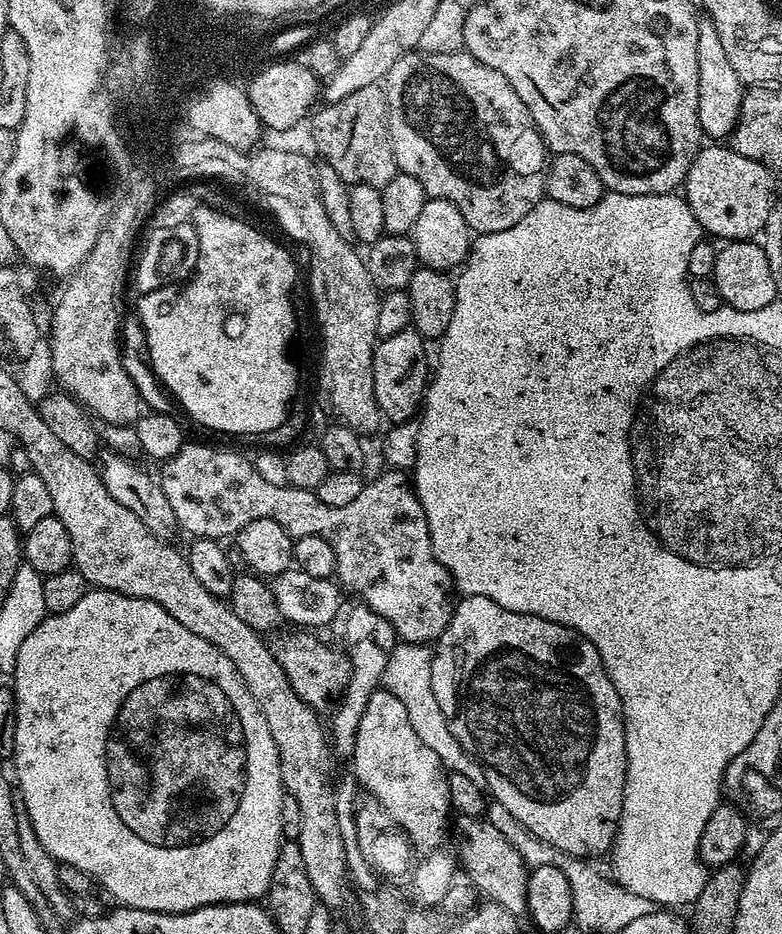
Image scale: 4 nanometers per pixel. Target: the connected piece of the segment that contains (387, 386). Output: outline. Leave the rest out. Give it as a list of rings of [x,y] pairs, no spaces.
[[[411,326],[398,330],[398,334],[383,337],[377,343],[372,359],[374,398],[380,407],[381,417],[389,425],[404,424],[421,411],[430,379],[430,358],[428,362],[428,352],[424,347],[424,337]]]

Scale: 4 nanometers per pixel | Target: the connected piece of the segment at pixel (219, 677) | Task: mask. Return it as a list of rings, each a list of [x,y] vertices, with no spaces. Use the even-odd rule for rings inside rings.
[[[97,588],[97,589],[95,589],[95,590],[89,590],[89,592],[88,592],[88,593],[86,593],[86,595],[85,595],[85,596],[84,596],[84,597],[83,597],[83,598],[82,598],[82,602],[78,602],[78,606],[73,606],[73,608],[71,608],[71,609],[70,609],[70,610],[66,610],[66,611],[65,611],[65,612],[63,612],[63,613],[62,613],[62,614],[58,614],[58,615],[57,615],[57,616],[54,616],[54,615],[49,615],[49,616],[48,616],[48,617],[47,617],[47,620],[46,620],[46,622],[45,622],[45,623],[42,623],[42,624],[39,624],[39,625],[38,625],[38,627],[37,627],[37,628],[35,628],[35,629],[34,629],[34,630],[33,630],[33,632],[32,632],[32,633],[30,633],[30,635],[28,635],[28,637],[27,637],[27,638],[26,638],[26,642],[22,642],[22,650],[18,650],[18,662],[17,662],[17,663],[16,663],[16,671],[15,671],[15,673],[14,673],[14,679],[16,679],[16,684],[15,684],[15,683],[14,683],[14,691],[15,691],[15,694],[16,694],[16,717],[17,717],[17,718],[18,718],[18,730],[17,730],[17,731],[16,731],[16,733],[15,733],[15,734],[14,734],[14,765],[15,765],[15,764],[16,764],[16,776],[15,776],[15,772],[14,772],[14,780],[15,780],[15,783],[16,783],[16,784],[17,784],[17,785],[18,785],[18,796],[19,796],[19,799],[20,799],[20,796],[21,796],[21,798],[22,798],[22,799],[24,799],[24,804],[22,804],[22,808],[23,808],[23,811],[25,811],[25,812],[27,812],[27,813],[28,813],[28,817],[29,817],[29,818],[30,818],[30,822],[31,822],[31,823],[32,823],[32,825],[33,825],[33,826],[34,826],[34,834],[38,834],[38,842],[42,842],[42,846],[43,846],[43,847],[44,847],[44,849],[45,849],[45,850],[46,850],[46,851],[47,851],[47,852],[48,852],[48,853],[49,853],[49,854],[50,854],[50,855],[51,855],[51,856],[53,856],[53,858],[54,858],[54,859],[55,859],[55,860],[56,860],[56,861],[57,861],[57,862],[59,862],[59,863],[60,863],[60,864],[69,864],[69,865],[70,865],[70,866],[74,866],[74,867],[75,867],[75,868],[77,868],[77,869],[78,869],[78,870],[82,870],[82,871],[83,871],[83,872],[85,872],[85,873],[86,873],[86,874],[90,874],[90,878],[94,878],[94,879],[95,879],[95,880],[96,880],[96,882],[97,882],[97,884],[99,884],[99,885],[100,885],[100,887],[101,887],[101,888],[104,888],[104,889],[105,889],[105,890],[107,890],[107,892],[109,892],[109,894],[111,894],[111,895],[112,895],[112,899],[113,899],[113,901],[115,901],[115,903],[116,903],[116,904],[117,904],[117,905],[120,905],[120,906],[123,906],[123,907],[126,907],[126,908],[137,908],[137,909],[138,909],[138,910],[146,910],[146,911],[147,911],[147,912],[171,912],[171,913],[173,913],[173,914],[175,914],[175,913],[177,913],[177,912],[190,912],[190,911],[192,911],[192,909],[194,909],[194,908],[204,908],[204,907],[205,907],[205,906],[207,906],[207,905],[208,905],[208,904],[250,904],[250,903],[253,903],[253,902],[256,902],[256,901],[259,901],[259,900],[260,900],[260,899],[261,899],[261,898],[264,898],[264,897],[267,897],[267,895],[268,895],[268,887],[269,887],[269,886],[270,886],[270,874],[274,874],[274,861],[276,861],[276,860],[277,860],[277,859],[278,859],[278,850],[279,850],[279,849],[280,849],[280,846],[281,846],[281,843],[282,843],[282,798],[283,798],[283,797],[284,797],[284,796],[285,796],[285,795],[286,795],[286,793],[285,793],[285,791],[284,791],[284,783],[283,783],[283,782],[282,782],[282,774],[281,774],[281,773],[280,773],[280,759],[279,759],[279,758],[278,758],[278,750],[277,750],[277,749],[276,749],[276,747],[275,747],[275,746],[274,746],[274,738],[270,738],[270,726],[266,726],[266,718],[262,718],[262,710],[258,710],[258,706],[257,706],[257,705],[256,705],[256,703],[255,703],[255,702],[254,702],[254,694],[250,694],[250,690],[246,690],[246,682],[242,682],[242,674],[238,674],[238,670],[237,670],[237,669],[236,669],[236,667],[235,667],[235,666],[234,666],[234,662],[230,662],[230,658],[226,658],[226,654],[222,654],[222,650],[218,650],[218,649],[217,649],[217,648],[215,648],[215,647],[214,647],[214,646],[213,646],[213,644],[211,644],[211,643],[210,643],[210,642],[206,642],[206,638],[198,638],[198,634],[190,634],[190,630],[186,630],[186,626],[182,626],[182,622],[178,622],[178,618],[174,618],[174,617],[173,617],[173,616],[171,616],[171,614],[170,614],[170,613],[169,613],[169,612],[167,612],[167,611],[166,611],[166,610],[162,610],[162,606],[158,606],[158,602],[150,602],[150,601],[149,601],[149,600],[147,600],[147,599],[146,599],[146,598],[134,598],[134,597],[133,597],[133,596],[127,596],[127,595],[126,595],[126,594],[122,594],[122,593],[121,593],[121,592],[108,592],[108,591],[107,591],[107,590],[106,590],[106,589],[105,589],[105,588]]]

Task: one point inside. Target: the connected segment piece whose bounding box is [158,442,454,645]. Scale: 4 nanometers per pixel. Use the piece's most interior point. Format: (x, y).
(381, 540)

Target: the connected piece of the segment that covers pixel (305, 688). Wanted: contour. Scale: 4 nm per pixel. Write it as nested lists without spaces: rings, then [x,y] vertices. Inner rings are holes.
[[[288,630],[277,638],[271,650],[278,658],[290,686],[294,686],[294,694],[302,698],[312,708],[323,710],[328,703],[339,701],[344,694],[344,687],[350,678],[348,658],[343,652],[337,650],[331,643],[323,644],[312,630]],[[332,700],[332,701],[331,701]]]

